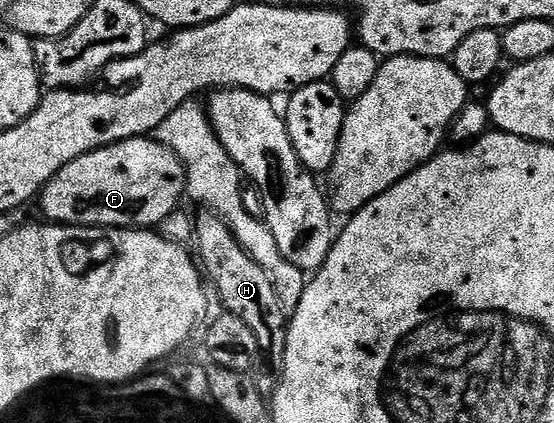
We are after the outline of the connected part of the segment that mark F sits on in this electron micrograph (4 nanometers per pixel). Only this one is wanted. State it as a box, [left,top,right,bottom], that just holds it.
[42,138,186,227]

